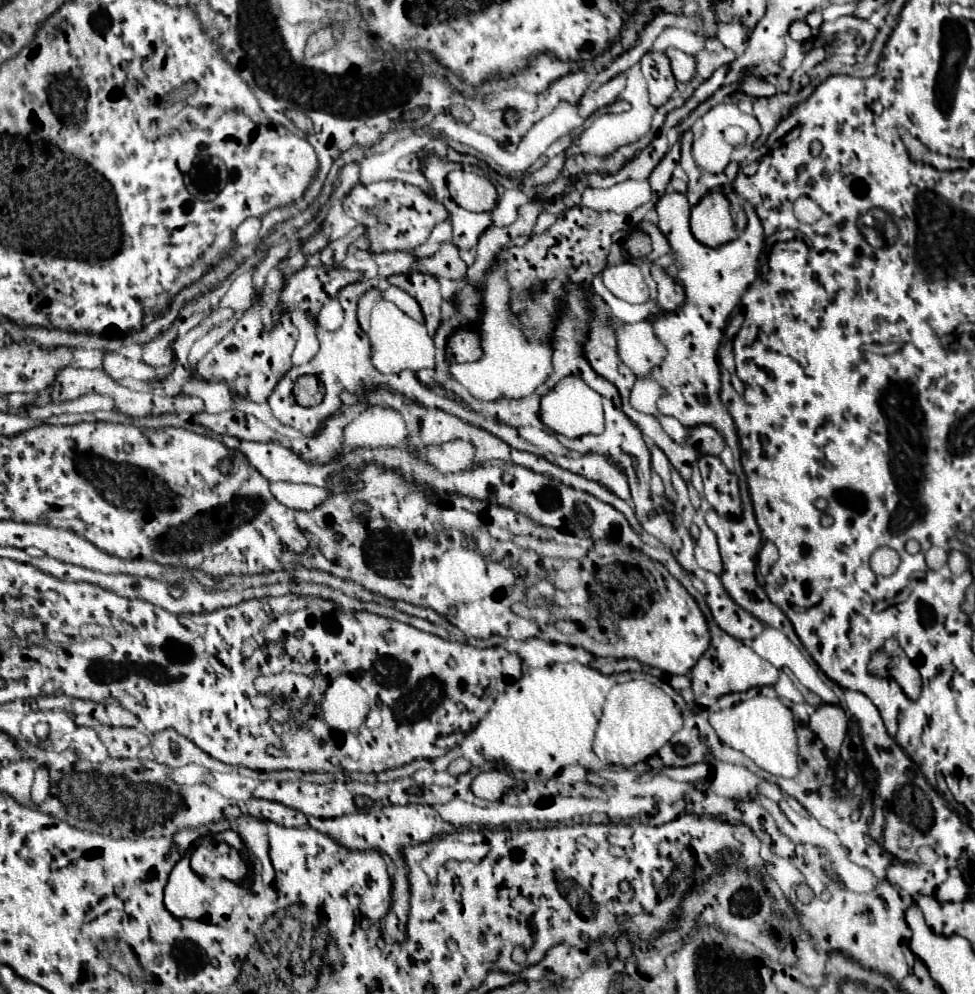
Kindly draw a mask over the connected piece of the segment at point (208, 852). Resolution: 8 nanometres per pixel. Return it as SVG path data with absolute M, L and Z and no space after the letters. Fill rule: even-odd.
M218 838L202 842L194 850L190 864L194 872L210 880L228 878L228 880L240 882L248 874L248 866L244 864L238 850L234 850L226 842L220 842Z

